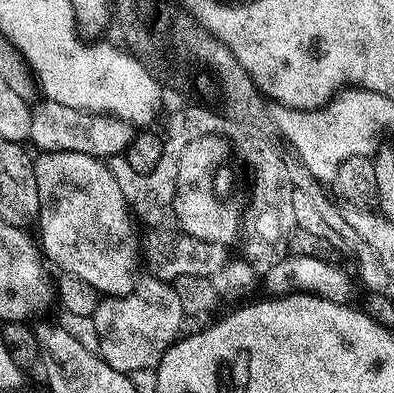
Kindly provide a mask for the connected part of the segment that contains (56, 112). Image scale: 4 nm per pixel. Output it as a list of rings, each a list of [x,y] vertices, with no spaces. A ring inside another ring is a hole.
[[[40,99],[33,107],[31,132],[28,141],[45,152],[60,154],[70,152],[73,155],[92,156],[94,159],[107,160],[111,156],[124,153],[133,137],[130,125],[109,116],[94,116],[62,106],[54,100]]]

